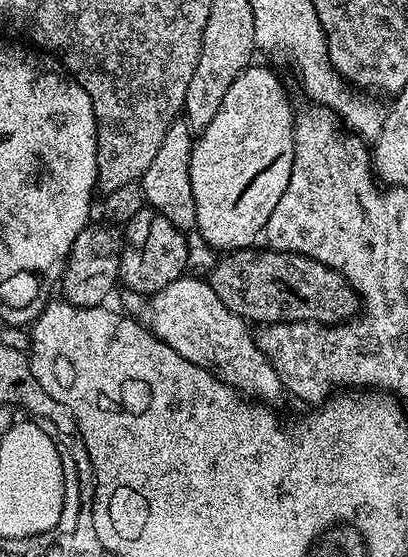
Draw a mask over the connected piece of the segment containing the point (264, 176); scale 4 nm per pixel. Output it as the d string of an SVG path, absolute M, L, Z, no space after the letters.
M252 66L246 68L242 74L235 79L233 86L229 86L229 94L225 94L225 102L221 102L221 110L217 114L217 118L213 118L213 122L209 122L209 126L205 126L205 130L198 133L197 139L191 145L191 161L189 162L189 182L193 182L193 202L197 202L197 222L195 223L195 228L197 232L203 235L203 240L207 244L212 244L215 248L223 248L219 250L234 250L237 248L249 248L252 247L256 242L255 239L260 239L261 233L266 229L267 223L269 222L269 214L273 214L273 206L277 206L277 201L281 199L281 194L285 194L285 186L289 186L289 174L293 170L293 150L295 149L295 114L296 109L291 108L291 100L287 97L287 92L283 89L283 84L270 72L267 68L258 68L258 66Z

